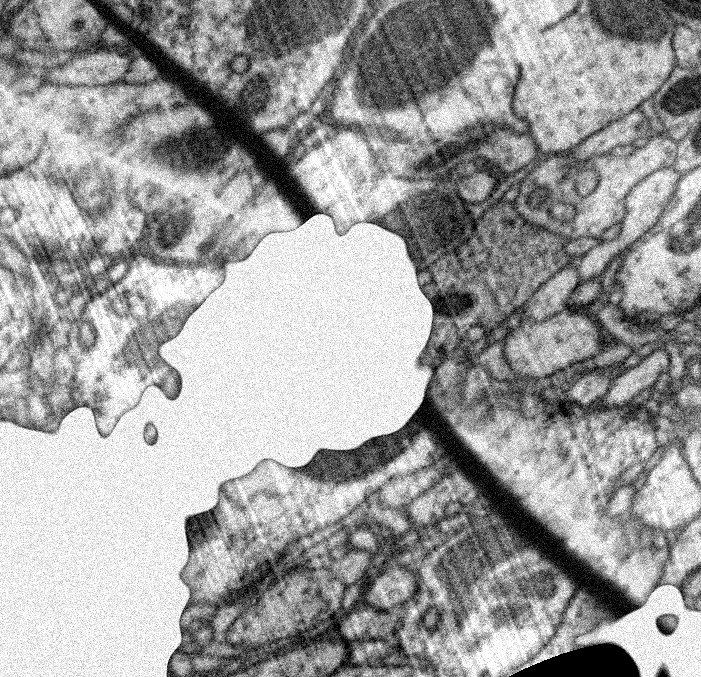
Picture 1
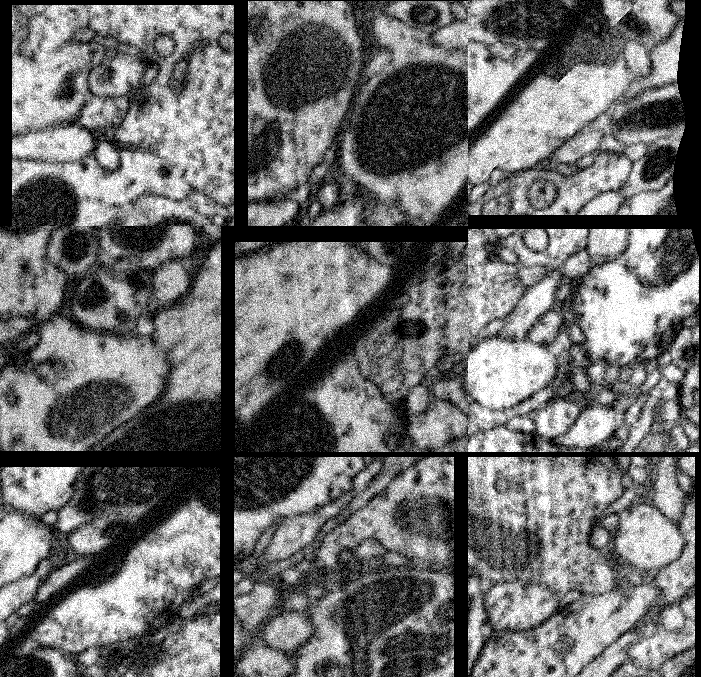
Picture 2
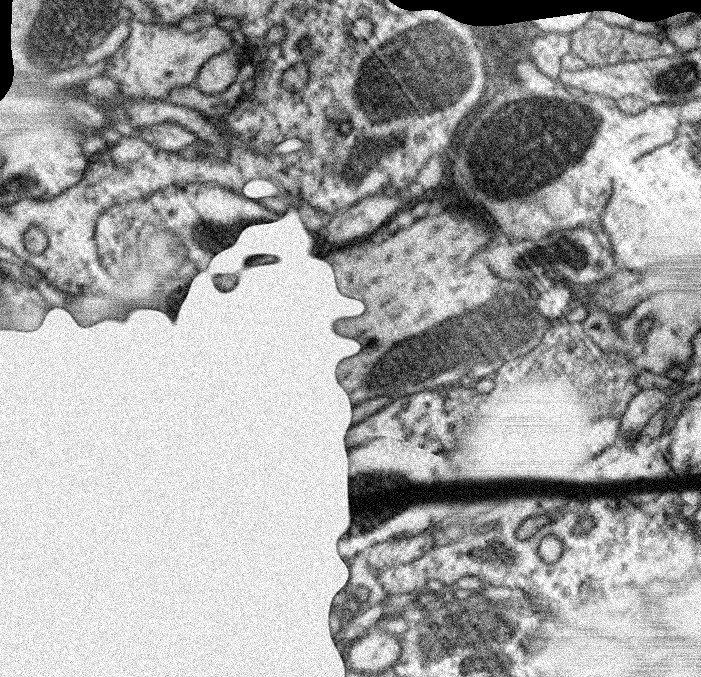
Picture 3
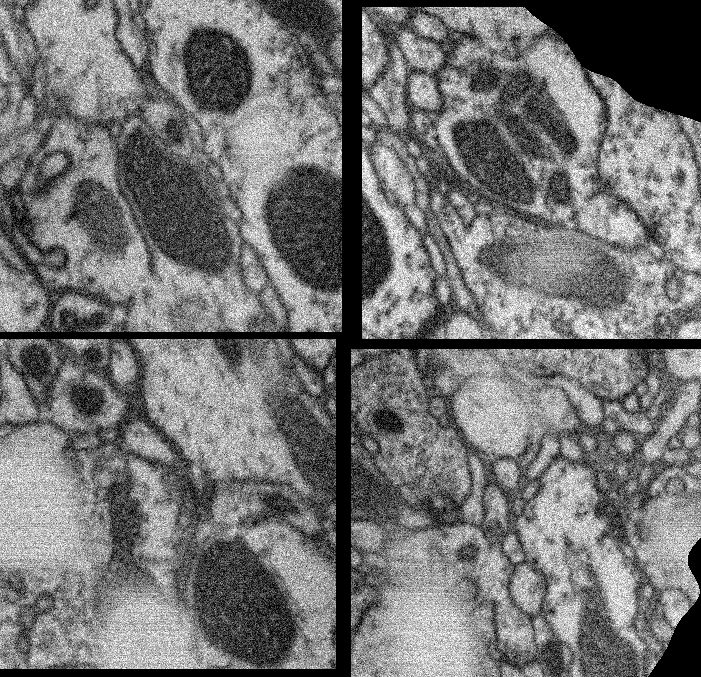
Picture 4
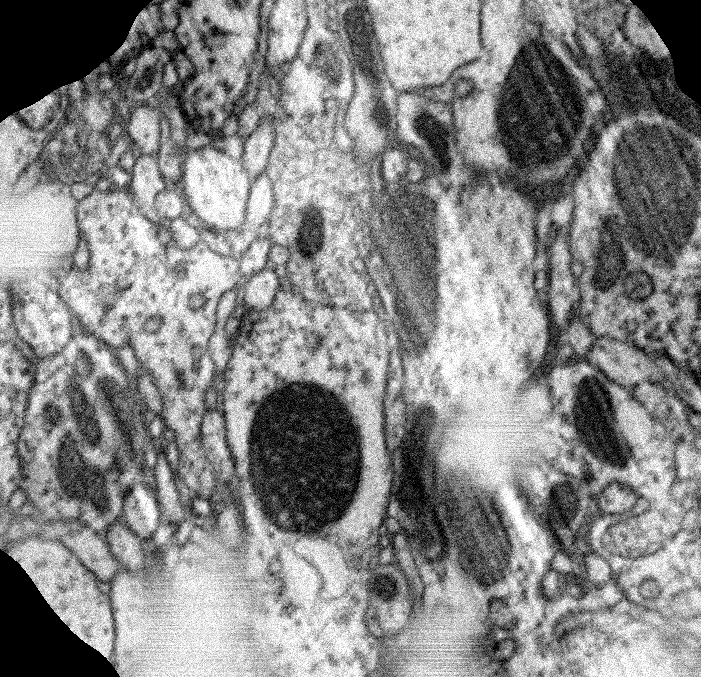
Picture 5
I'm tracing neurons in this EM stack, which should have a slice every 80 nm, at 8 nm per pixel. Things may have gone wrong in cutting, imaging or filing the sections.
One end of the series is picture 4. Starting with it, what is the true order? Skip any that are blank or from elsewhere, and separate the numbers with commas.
4, 2, 1, 3, 5

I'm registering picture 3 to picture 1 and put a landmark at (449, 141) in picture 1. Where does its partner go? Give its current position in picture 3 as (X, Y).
(530, 250)

